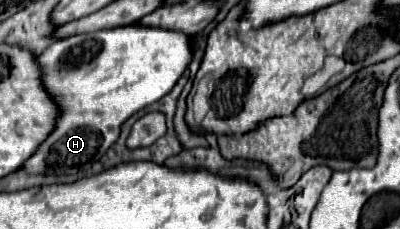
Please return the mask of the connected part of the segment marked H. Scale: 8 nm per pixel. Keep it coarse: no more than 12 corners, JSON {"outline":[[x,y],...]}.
{"outline":[[121,26],[39,58],[59,116],[21,166],[71,184],[171,92],[189,36]]}

